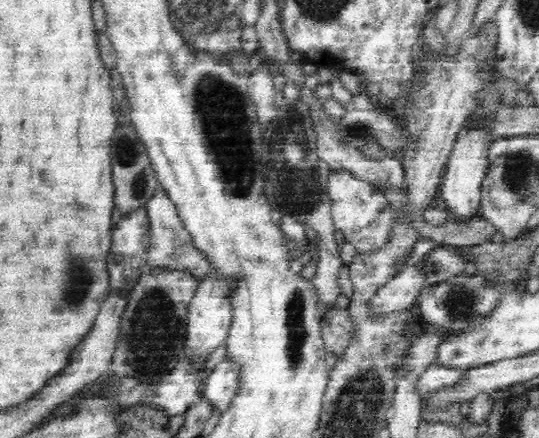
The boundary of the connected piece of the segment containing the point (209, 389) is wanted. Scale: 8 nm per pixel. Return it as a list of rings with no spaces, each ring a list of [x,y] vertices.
[[[223,359],[214,366],[202,386],[202,397],[219,413],[225,412],[235,394],[238,367]]]

